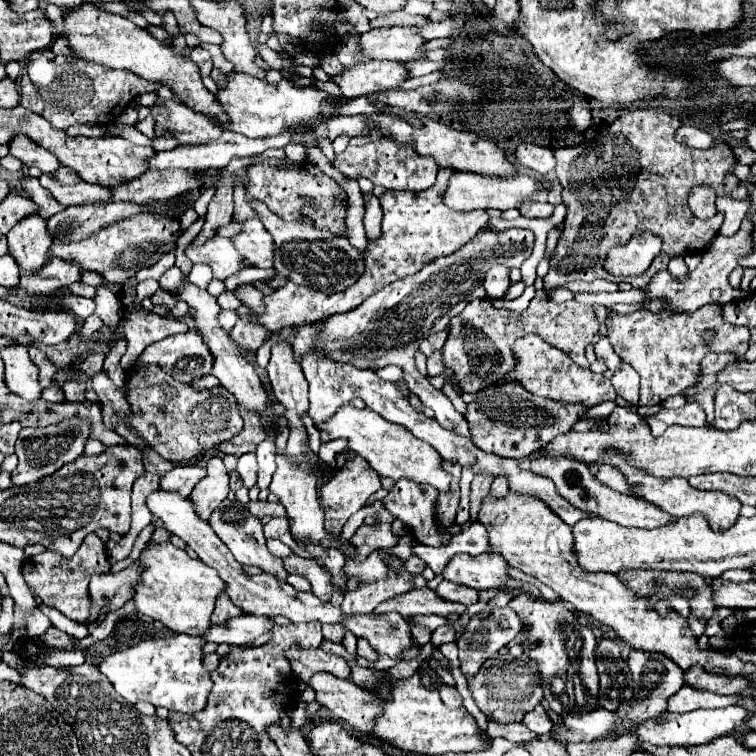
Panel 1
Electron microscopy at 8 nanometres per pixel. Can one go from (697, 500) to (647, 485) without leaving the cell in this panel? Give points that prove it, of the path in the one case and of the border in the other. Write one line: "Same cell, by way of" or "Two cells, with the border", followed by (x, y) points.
Same cell, by way of (671, 500)

